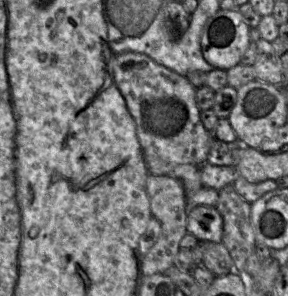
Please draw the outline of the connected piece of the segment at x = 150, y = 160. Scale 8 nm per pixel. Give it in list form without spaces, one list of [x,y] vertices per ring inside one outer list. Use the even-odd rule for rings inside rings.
[[[126,51],[114,55],[113,79],[134,121],[150,174],[170,175],[181,164],[202,166],[207,163],[213,134],[204,128],[200,120],[196,88],[186,76],[159,64],[145,54]]]

